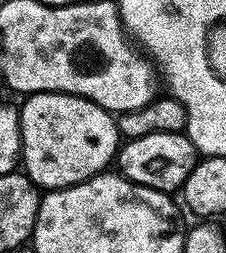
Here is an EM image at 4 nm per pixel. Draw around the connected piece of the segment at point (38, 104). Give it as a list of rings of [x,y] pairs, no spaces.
[[[33,93],[25,96],[23,101],[24,105],[21,104],[19,106],[20,130],[22,131],[22,169],[23,172],[28,174],[29,179],[32,180],[35,185],[40,186],[41,190],[51,191],[53,189],[65,189],[71,185],[77,185],[86,179],[90,179],[95,173],[105,172],[105,170],[115,162],[117,152],[122,144],[122,138],[116,129],[116,117],[102,107],[98,107],[98,103],[94,103],[85,97],[70,95],[69,93]]]

